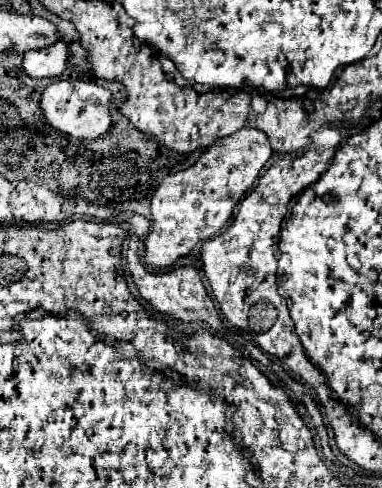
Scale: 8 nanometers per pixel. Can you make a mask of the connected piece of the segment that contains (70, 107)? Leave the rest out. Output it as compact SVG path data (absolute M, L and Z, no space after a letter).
M60 80L46 86L42 98L40 98L40 110L46 118L46 122L74 138L98 138L106 134L112 126L112 118L108 112L108 104L112 100L110 90L98 86L96 82L84 82L84 80Z

